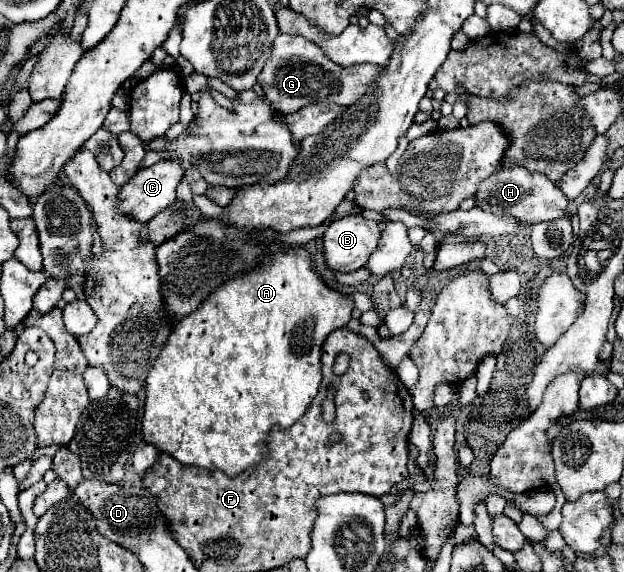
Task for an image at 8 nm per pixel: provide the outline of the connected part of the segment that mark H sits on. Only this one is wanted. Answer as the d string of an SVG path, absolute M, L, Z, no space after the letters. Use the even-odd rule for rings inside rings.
M513 167L513 169L503 169L495 171L489 179L485 179L479 185L479 191L475 195L479 201L479 207L497 215L513 215L523 223L541 223L541 221L555 221L561 217L569 217L567 213L567 203L569 199L557 191L557 187L541 173L531 173L523 167Z

